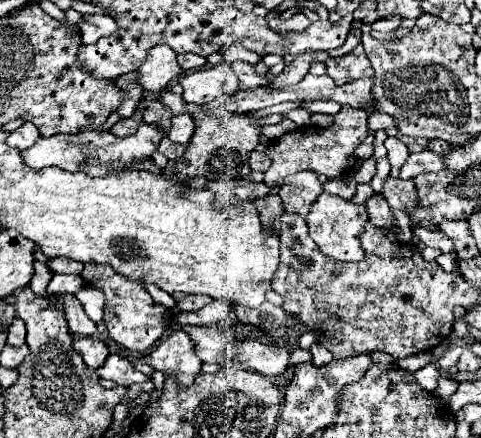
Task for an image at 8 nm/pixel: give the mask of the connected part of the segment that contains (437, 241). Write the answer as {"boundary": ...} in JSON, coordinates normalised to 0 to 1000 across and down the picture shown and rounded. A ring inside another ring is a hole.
{"boundary":[[[859,514],[859,532],[863,532],[884,559],[892,559],[892,564],[913,564],[921,578],[938,578],[938,573],[942,573],[933,546],[929,546],[909,518],[896,527],[896,523],[884,523],[884,518],[875,518],[875,514]]]}

